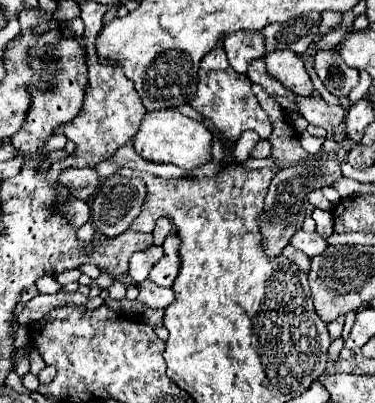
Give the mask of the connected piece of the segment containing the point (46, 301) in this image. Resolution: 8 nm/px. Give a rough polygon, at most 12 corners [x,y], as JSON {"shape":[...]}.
{"shape":[[81,293],[37,295],[17,315],[19,325],[41,319],[61,303],[85,305]]}

